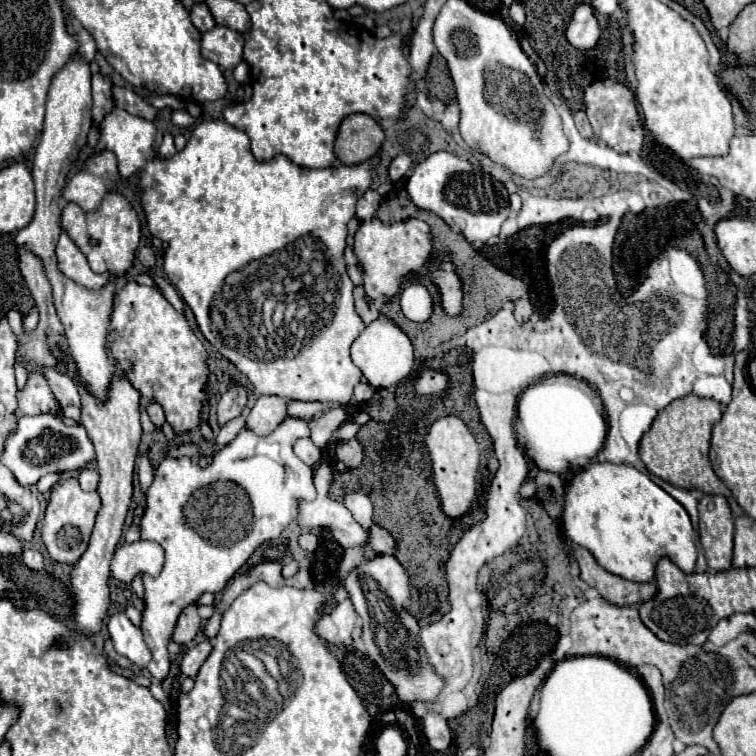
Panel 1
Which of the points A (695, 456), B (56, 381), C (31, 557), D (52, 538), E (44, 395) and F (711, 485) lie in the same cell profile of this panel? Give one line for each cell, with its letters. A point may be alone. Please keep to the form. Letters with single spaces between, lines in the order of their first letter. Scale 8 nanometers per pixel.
A F
B
C
D
E

